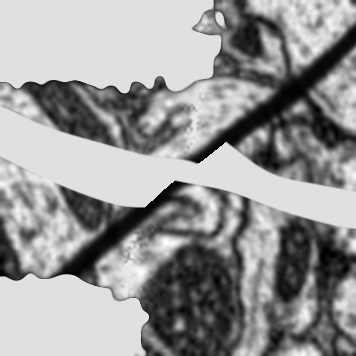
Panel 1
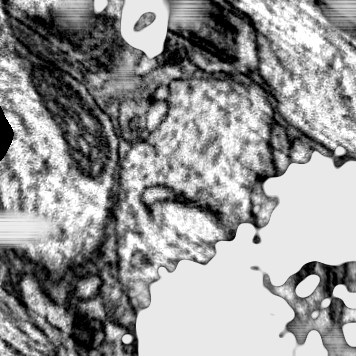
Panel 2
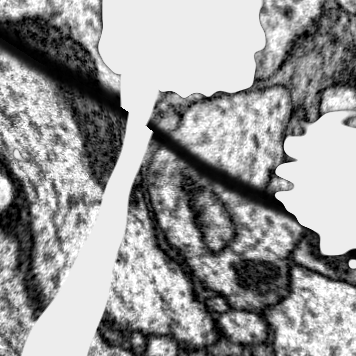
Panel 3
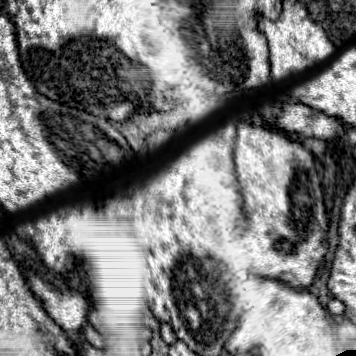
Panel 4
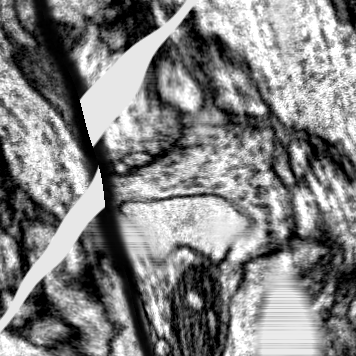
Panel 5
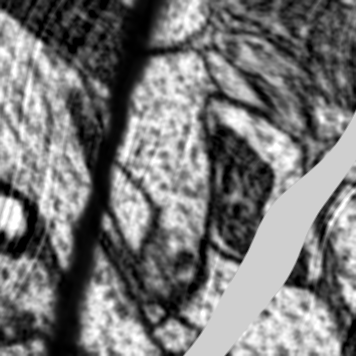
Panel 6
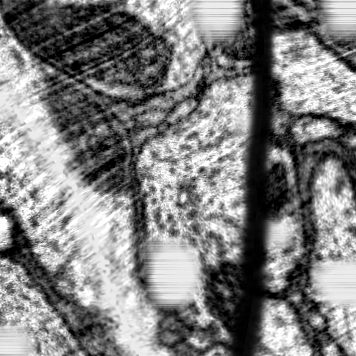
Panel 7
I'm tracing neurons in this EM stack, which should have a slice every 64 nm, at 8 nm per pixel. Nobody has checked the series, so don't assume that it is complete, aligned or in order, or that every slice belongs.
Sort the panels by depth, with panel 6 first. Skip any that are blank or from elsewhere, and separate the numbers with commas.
6, 3, 7, 4, 2, 1, 5

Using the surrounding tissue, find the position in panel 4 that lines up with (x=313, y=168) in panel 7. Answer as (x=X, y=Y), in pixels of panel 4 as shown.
(x=337, y=173)

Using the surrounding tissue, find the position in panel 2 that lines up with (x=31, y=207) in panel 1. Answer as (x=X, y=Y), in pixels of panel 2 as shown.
(x=26, y=152)

